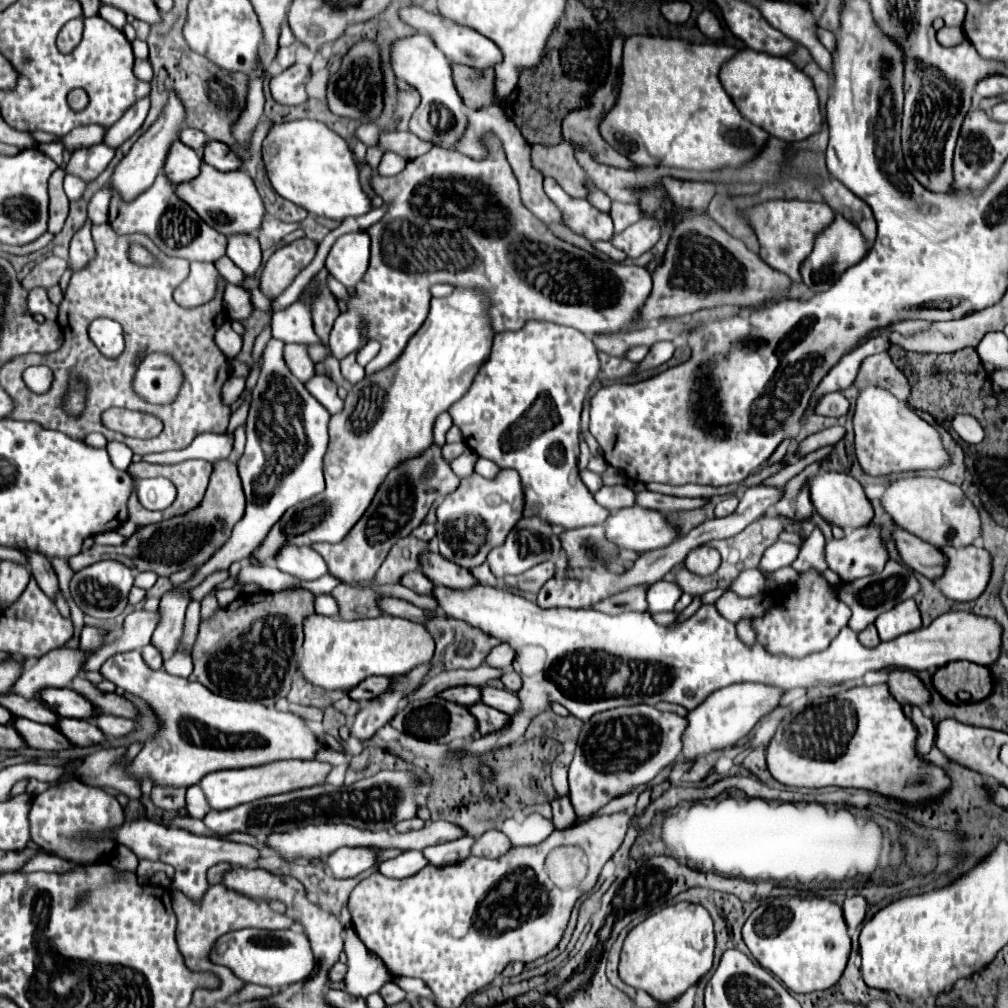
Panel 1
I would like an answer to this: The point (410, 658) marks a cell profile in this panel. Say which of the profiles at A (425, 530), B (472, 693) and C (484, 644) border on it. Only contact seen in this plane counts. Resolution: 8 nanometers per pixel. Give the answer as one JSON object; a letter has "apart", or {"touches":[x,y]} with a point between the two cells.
{"A":"apart","B":"apart","C":{"touches":[433,641]}}

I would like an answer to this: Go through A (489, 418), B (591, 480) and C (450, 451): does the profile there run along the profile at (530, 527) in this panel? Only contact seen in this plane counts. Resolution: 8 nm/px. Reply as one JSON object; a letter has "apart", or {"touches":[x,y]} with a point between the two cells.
{"A":{"touches":[542,520]},"B":"apart","C":"apart"}

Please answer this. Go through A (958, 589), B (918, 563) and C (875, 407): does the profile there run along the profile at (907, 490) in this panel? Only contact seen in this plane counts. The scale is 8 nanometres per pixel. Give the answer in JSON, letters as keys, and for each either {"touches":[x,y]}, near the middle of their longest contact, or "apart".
{"A":{"touches":[960,547]},"B":{"touches":[918,537]},"C":{"touches":[911,473]}}

